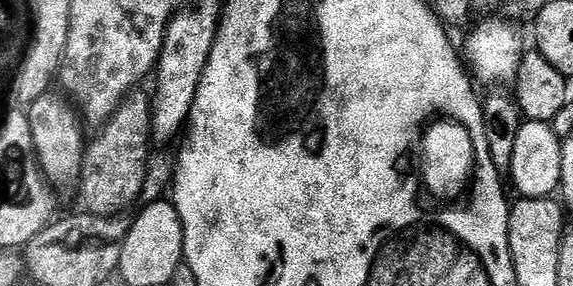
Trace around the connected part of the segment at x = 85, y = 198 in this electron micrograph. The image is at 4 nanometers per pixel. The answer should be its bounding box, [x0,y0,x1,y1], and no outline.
[82,91,152,217]

